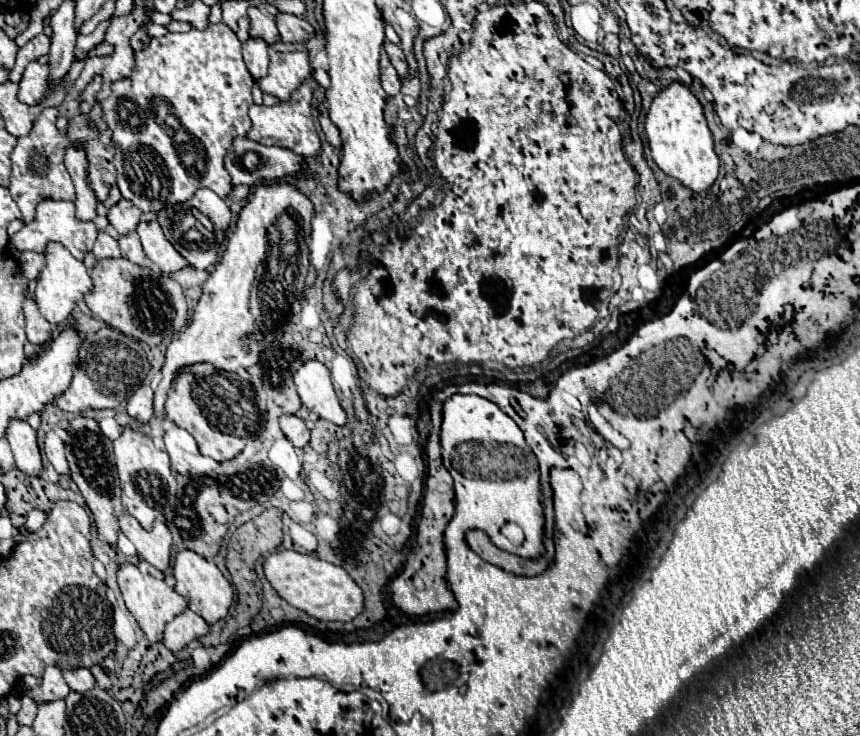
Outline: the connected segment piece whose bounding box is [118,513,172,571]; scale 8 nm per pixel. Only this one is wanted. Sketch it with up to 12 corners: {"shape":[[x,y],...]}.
{"shape":[[122,513],[120,531],[156,569],[170,563],[172,535],[154,521],[146,531],[130,513]]}

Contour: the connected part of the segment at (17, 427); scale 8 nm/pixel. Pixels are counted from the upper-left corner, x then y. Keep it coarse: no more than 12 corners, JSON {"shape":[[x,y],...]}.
{"shape":[[10,419],[6,439],[16,467],[40,475],[36,431],[24,419]]}

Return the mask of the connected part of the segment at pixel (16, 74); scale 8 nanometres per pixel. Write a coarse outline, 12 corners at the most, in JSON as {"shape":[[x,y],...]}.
{"shape":[[36,35],[20,47],[10,79],[18,83],[30,61],[48,53],[50,37]]}

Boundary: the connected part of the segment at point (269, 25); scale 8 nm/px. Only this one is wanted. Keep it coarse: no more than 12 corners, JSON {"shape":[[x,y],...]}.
{"shape":[[248,7],[252,37],[262,37],[268,45],[278,39],[272,17]]}

